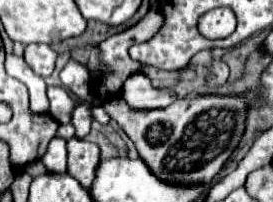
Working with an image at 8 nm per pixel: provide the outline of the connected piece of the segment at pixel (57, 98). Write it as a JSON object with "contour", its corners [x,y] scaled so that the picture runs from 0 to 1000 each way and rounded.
{"contour":[[[172,431],[172,480],[187,500],[187,540],[179,569],[209,599],[209,609],[253,609],[260,599],[260,559],[275,540],[275,500],[267,480],[231,441],[231,431]]]}

